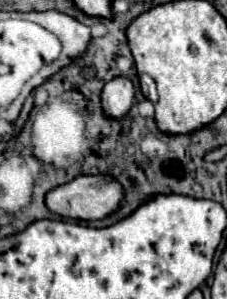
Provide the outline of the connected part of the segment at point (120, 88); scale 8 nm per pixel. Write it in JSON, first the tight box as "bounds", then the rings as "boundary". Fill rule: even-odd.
{"bounds":[101,77,135,119],"boundary":[[[115,77],[103,87],[103,93],[101,93],[103,111],[105,111],[105,115],[109,115],[113,119],[125,117],[133,105],[133,101],[135,101],[133,83],[127,77]]]}

